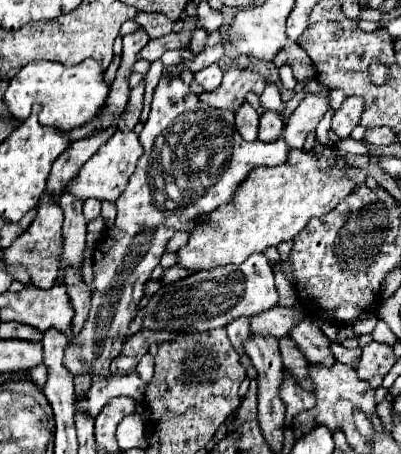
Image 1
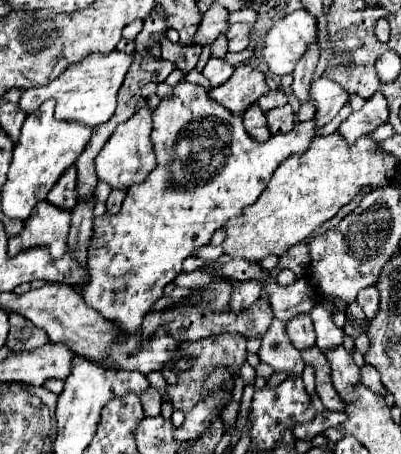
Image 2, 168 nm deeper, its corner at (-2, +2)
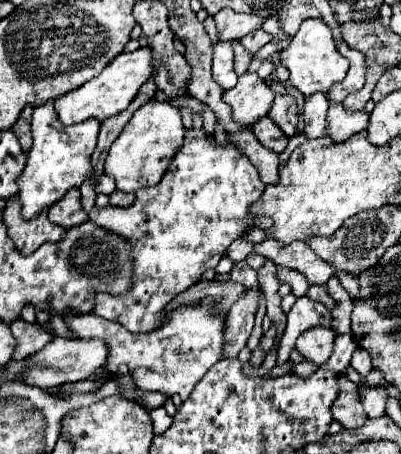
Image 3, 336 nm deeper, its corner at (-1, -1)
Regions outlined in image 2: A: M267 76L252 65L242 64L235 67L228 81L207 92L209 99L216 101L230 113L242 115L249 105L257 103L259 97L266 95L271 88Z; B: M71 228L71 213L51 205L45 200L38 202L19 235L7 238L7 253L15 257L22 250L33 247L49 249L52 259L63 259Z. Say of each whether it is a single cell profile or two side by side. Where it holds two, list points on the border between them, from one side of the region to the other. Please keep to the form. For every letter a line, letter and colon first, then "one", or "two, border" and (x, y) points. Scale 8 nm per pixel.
A: one
B: one

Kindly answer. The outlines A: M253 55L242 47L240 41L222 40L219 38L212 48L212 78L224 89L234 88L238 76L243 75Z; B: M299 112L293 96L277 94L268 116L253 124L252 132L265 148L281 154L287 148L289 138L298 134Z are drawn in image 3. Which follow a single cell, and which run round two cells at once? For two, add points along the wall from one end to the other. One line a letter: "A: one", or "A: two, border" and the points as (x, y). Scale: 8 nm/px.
A: two, border (234, 41), (233, 69), (238, 75)
B: two, border (267, 117), (278, 127), (288, 138)

